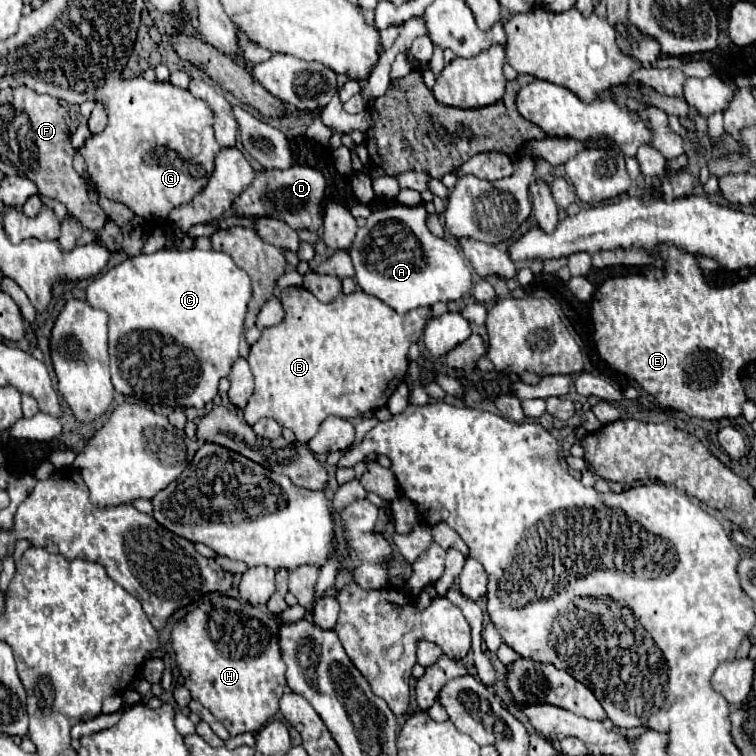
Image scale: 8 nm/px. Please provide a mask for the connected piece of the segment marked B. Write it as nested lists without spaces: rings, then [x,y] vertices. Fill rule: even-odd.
[[[288,286],[280,294],[280,304],[284,308],[282,322],[264,328],[248,356],[256,386],[244,408],[244,420],[254,424],[266,416],[274,418],[280,426],[290,428],[302,444],[328,416],[356,418],[386,406],[396,386],[404,382],[408,346],[420,338],[430,314],[430,308],[398,314],[360,288],[324,304],[306,288]],[[366,344],[368,364],[364,366]]]

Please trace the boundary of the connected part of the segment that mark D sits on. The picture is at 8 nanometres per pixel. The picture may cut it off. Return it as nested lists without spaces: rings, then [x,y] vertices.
[[[290,166],[286,170],[264,170],[258,172],[252,186],[236,198],[236,212],[240,216],[272,216],[284,220],[290,228],[316,232],[322,222],[322,212],[318,212],[318,202],[324,198],[324,176],[308,166]]]

